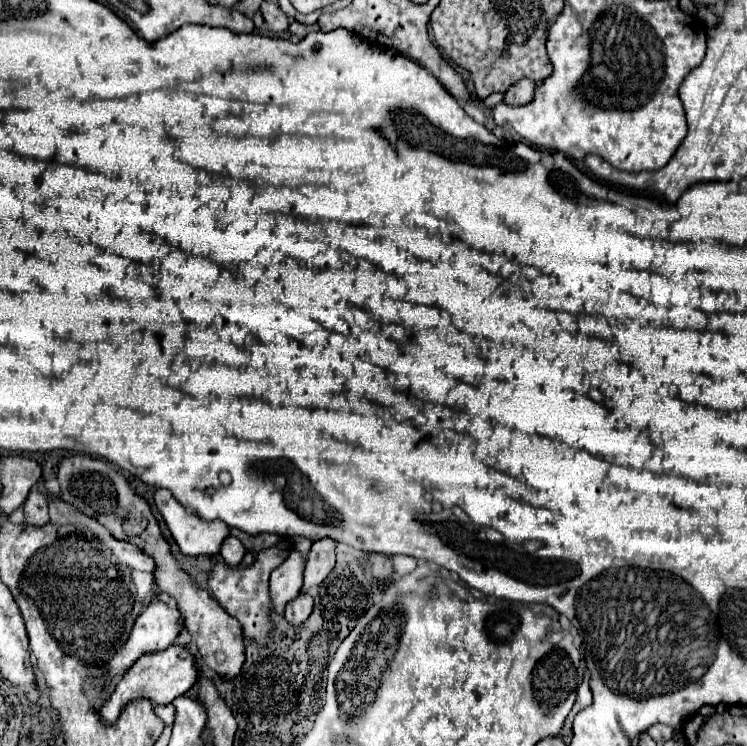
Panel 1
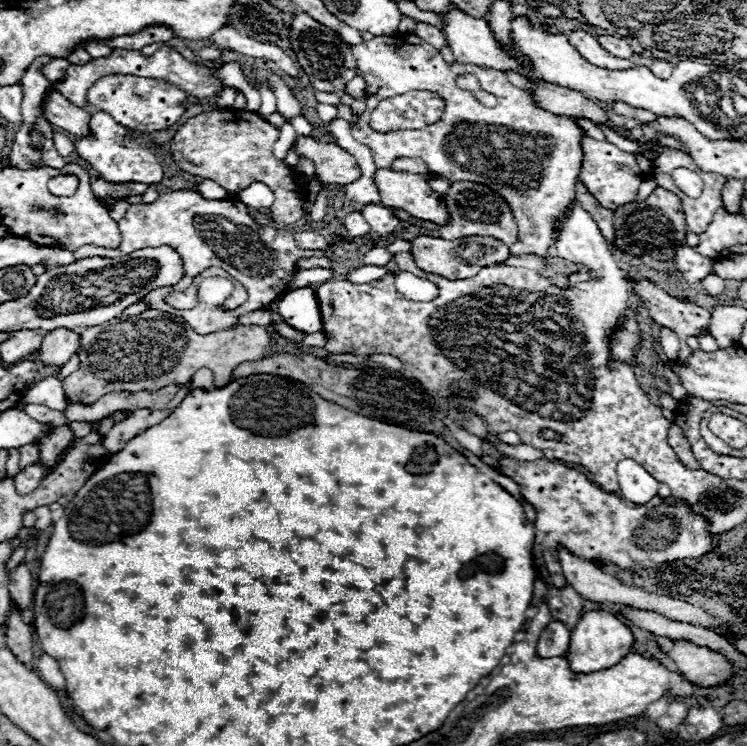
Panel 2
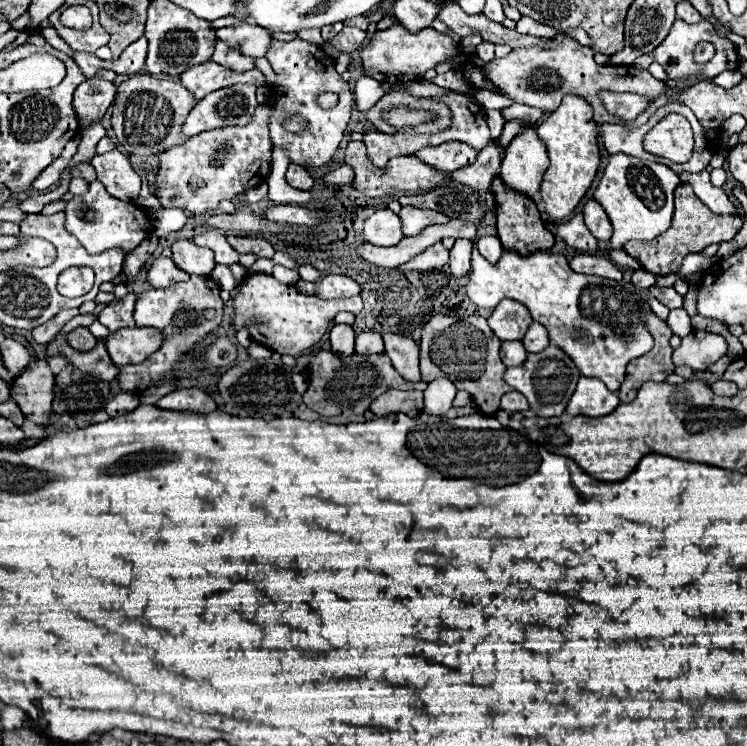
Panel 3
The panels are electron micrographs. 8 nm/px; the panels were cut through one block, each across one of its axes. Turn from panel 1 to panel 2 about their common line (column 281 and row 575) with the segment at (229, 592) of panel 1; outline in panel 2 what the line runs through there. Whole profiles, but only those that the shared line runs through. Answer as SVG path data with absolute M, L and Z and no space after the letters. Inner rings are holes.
M500 458L498 462L500 474L510 476L536 510L534 564L550 586L564 588L564 584L568 584L560 568L556 546L568 548L580 560L600 560L602 564L616 564L624 570L648 570L670 560L704 558L716 548L718 536L710 532L710 520L680 500L662 500L658 496L642 506L624 504L618 496L588 480L580 470L564 466L562 462L546 458L534 462Z

